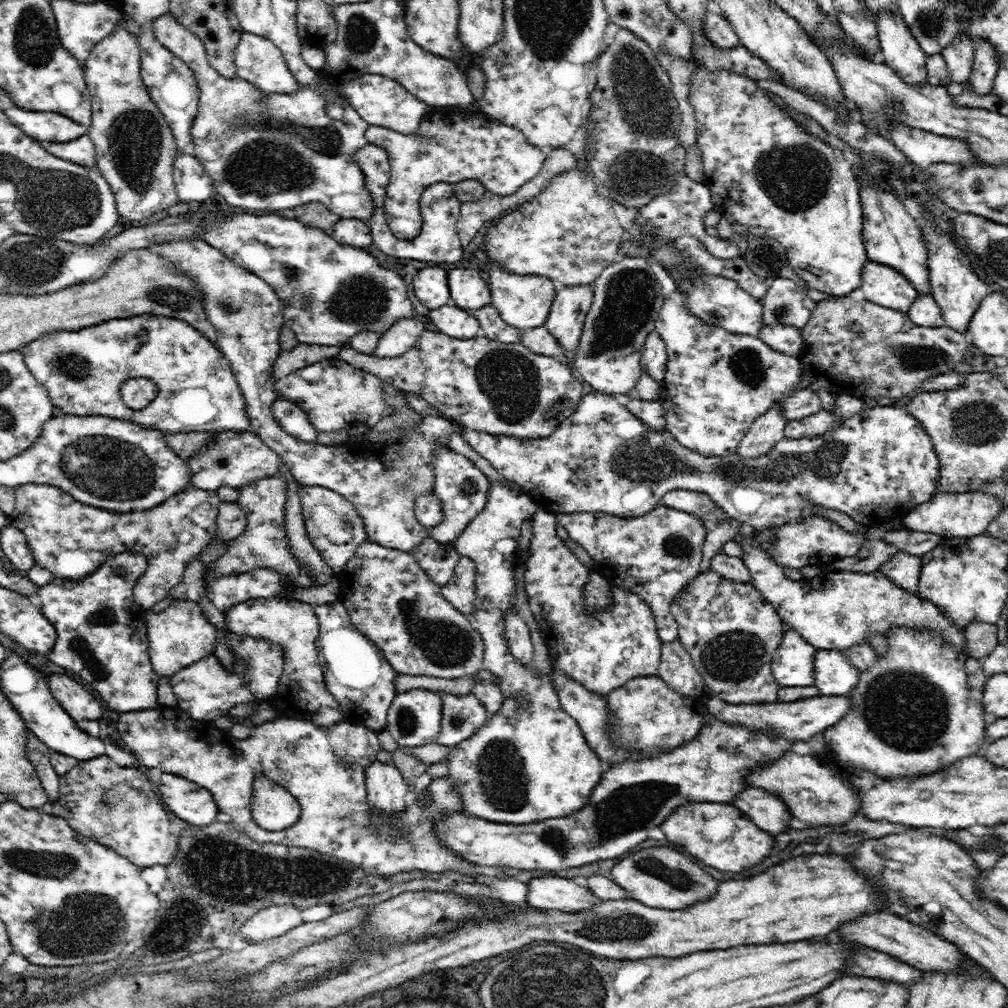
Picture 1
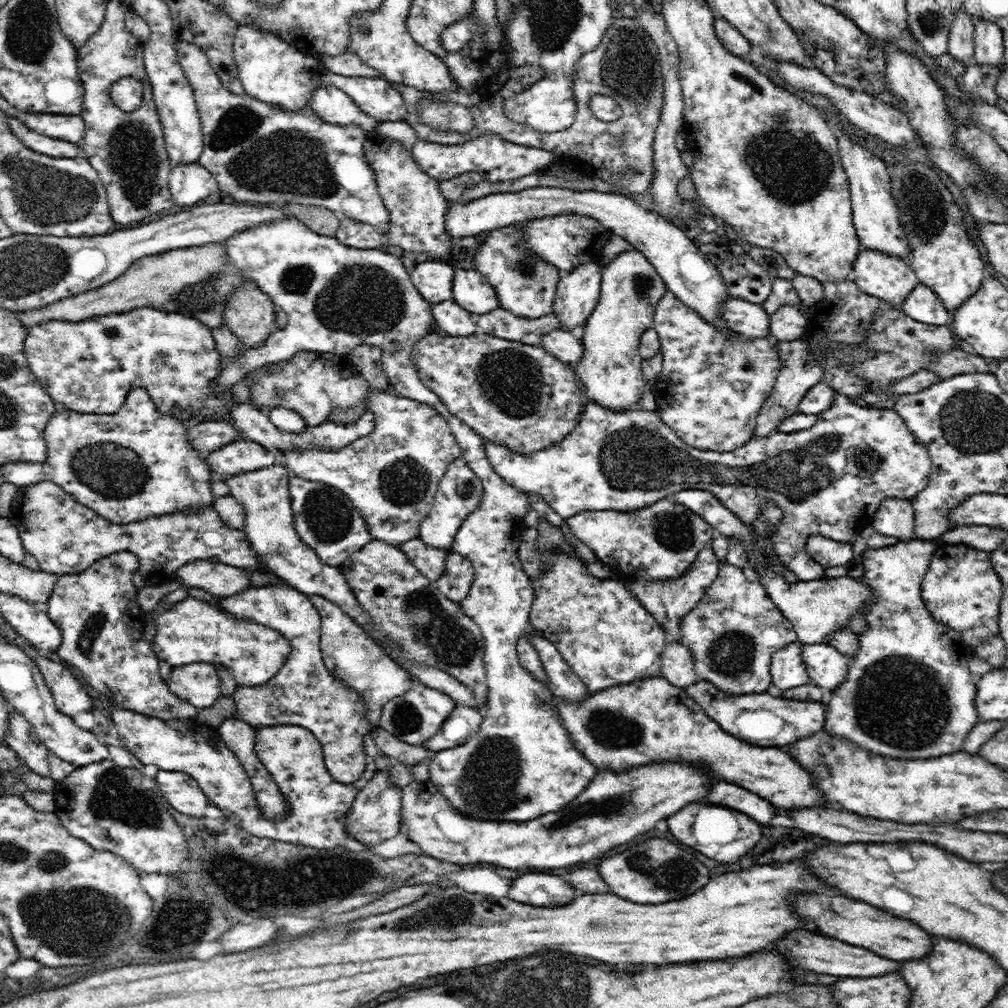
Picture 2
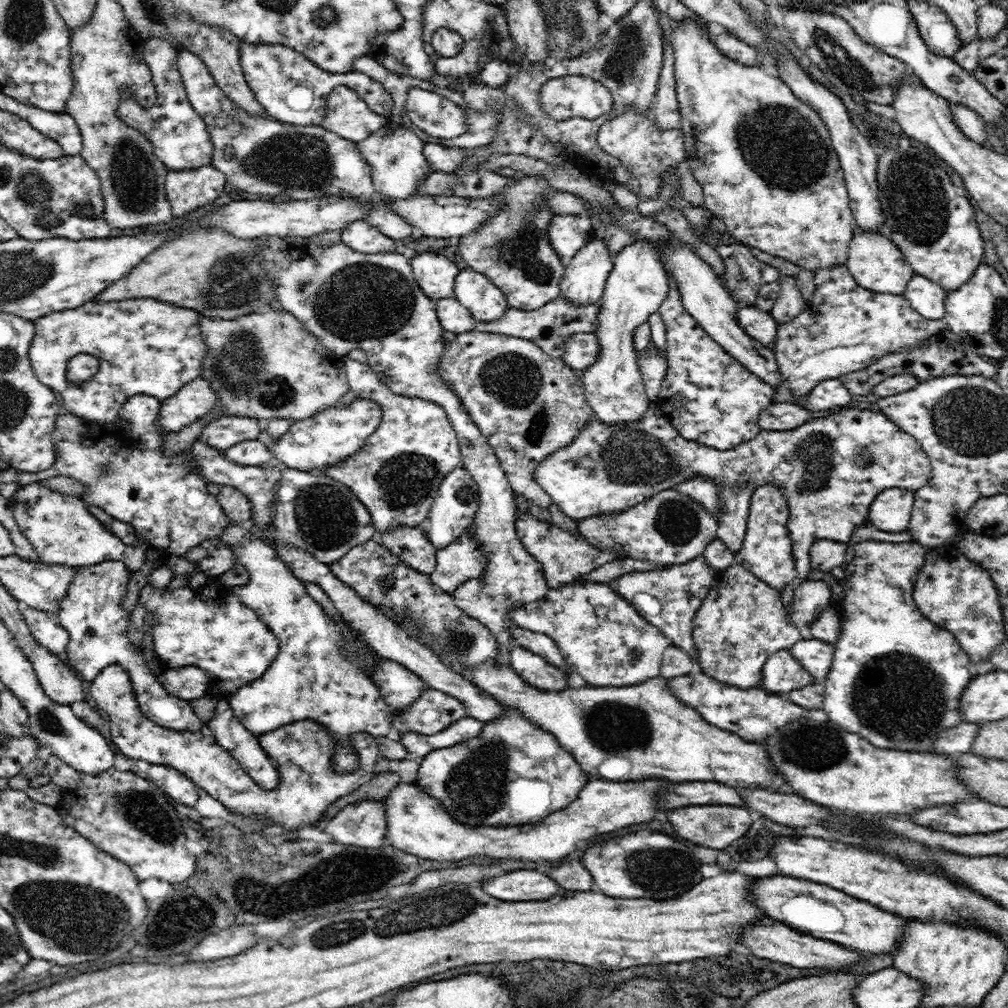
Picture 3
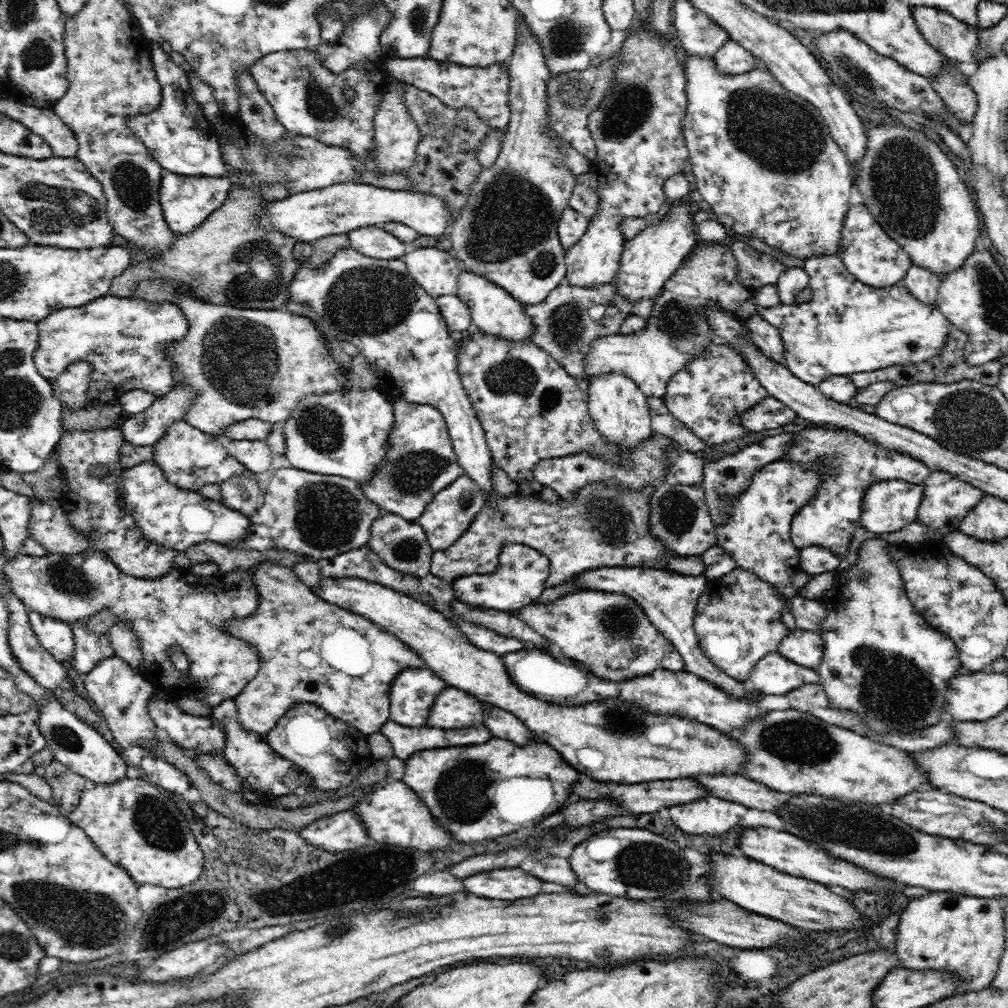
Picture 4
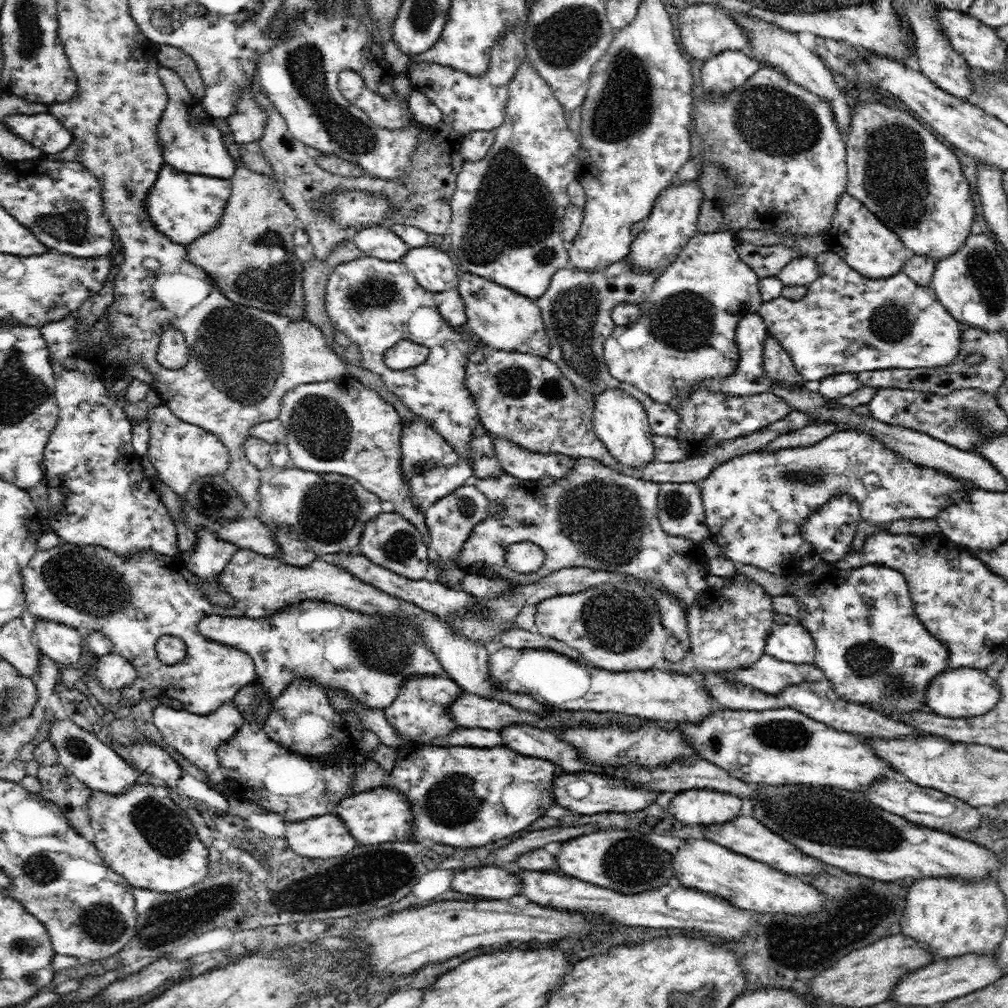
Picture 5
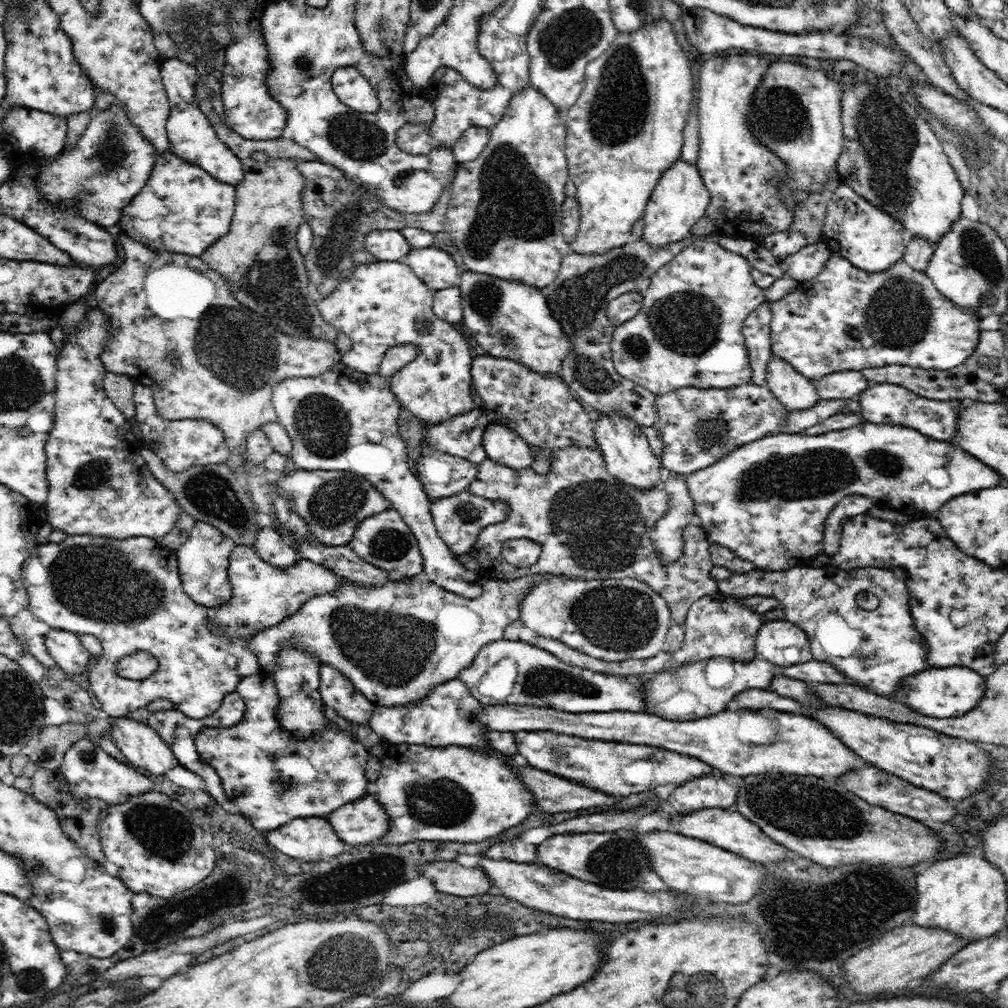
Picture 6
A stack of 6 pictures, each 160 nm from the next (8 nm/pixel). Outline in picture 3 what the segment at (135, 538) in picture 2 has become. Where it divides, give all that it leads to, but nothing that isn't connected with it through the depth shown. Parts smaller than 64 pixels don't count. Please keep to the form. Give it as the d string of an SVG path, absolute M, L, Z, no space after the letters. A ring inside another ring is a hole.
M42 481L23 485L12 496L11 508L20 532L32 543L44 564L92 566L104 561L121 560L131 573L140 570L152 545L138 535L138 546L127 546L88 511L82 497L68 496L46 487ZM228 525L220 534L220 538L208 540L202 546L210 548L229 548L234 553L235 563L240 563L249 572L249 581L231 589L231 596L238 597L242 603L249 606L278 637L278 654L261 678L253 683L241 686L235 693L226 698L240 722L254 734L261 735L280 726L311 720L325 726L325 729L335 738L333 753L333 769L338 774L352 772L358 768L358 755L350 747L352 734L368 733L373 737L386 736L393 726L390 720L390 707L386 704L380 689L370 677L371 668L375 665L374 652L368 650L368 645L361 636L349 627L344 620L336 622L308 593L303 582L294 576L286 563L278 556L273 546L265 544L259 534Z

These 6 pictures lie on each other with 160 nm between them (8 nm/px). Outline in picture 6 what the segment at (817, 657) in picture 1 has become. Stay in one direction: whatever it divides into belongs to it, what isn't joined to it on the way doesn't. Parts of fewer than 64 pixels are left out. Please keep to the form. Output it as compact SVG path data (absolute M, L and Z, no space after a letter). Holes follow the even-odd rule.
M786 619L764 620L756 634L754 650L767 661L781 667L794 666L813 659L804 630Z

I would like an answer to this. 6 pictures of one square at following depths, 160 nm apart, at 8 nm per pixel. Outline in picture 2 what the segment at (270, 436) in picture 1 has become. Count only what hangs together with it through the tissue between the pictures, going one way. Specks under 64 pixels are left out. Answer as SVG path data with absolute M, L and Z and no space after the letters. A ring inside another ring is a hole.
M250 279L237 288L226 303L223 324L240 339L243 350L261 347L276 328L274 301ZM368 384L367 407L374 414L375 428L367 436L358 438L340 450L304 449L276 452L277 462L290 469L290 476L312 482L325 482L342 490L360 511L373 539L400 547L411 539L419 538L420 523L434 506L440 479L455 458L461 455L450 424L426 404L411 398L400 397L394 392L372 390Z

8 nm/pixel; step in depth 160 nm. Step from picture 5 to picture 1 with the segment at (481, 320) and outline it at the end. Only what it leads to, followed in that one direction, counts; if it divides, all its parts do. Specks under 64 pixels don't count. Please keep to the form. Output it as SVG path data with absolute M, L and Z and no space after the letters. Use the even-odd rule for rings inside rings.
M454 268L448 272L451 303L467 311L491 304L490 288L476 270Z

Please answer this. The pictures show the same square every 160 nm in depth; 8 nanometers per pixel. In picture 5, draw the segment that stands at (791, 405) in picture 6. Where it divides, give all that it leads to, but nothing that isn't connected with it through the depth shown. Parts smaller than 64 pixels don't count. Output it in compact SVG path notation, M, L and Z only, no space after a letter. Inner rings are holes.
M770 333L764 341L763 367L772 382L804 388L805 381L796 370L790 355Z

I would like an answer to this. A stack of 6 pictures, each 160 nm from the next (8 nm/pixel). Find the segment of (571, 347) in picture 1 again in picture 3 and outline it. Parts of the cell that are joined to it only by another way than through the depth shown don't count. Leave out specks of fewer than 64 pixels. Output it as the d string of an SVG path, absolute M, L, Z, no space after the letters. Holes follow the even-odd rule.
M590 238L565 266L560 281L561 296L575 306L596 304L613 269L613 258L614 253L603 238Z

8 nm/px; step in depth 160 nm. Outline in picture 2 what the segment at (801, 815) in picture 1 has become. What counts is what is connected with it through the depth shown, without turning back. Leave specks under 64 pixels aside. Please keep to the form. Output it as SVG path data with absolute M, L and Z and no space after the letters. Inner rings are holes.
M662 676L614 685L589 693L578 702L552 696L552 703L578 751L596 768L605 766L608 770L621 771L650 763L688 760L704 766L716 778L756 792L778 808L824 806L824 794L788 750L738 742L692 701L683 688L670 684Z

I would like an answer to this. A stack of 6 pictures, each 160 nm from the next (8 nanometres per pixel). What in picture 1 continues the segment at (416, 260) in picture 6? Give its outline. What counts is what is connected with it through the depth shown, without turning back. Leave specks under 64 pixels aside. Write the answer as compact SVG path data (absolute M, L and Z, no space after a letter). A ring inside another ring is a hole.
M422 268L413 277L414 292L429 310L451 303L448 270L444 268Z

